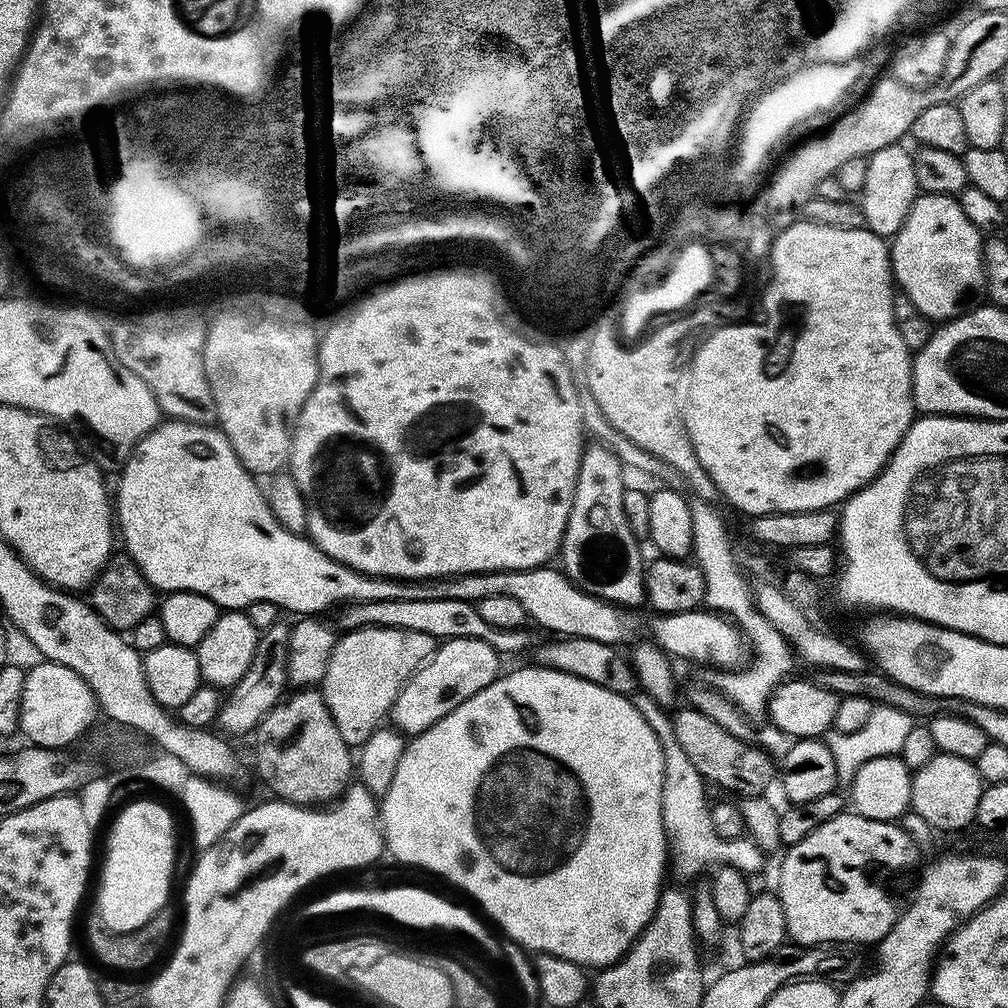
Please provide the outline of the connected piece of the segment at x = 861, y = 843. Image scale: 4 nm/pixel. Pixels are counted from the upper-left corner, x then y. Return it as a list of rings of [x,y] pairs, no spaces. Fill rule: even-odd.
[[[845,810],[839,816],[830,818],[830,822],[822,822],[822,826],[818,826],[818,830],[814,830],[814,834],[806,834],[806,838],[802,838],[802,842],[791,845],[787,849],[788,852],[780,860],[780,888],[778,887],[778,895],[782,902],[782,910],[786,914],[786,926],[788,927],[788,940],[793,944],[827,944],[829,946],[852,946],[848,944],[872,944],[879,945],[882,938],[886,938],[886,934],[890,934],[890,930],[894,926],[898,915],[898,907],[896,908],[896,900],[888,893],[888,888],[884,885],[884,879],[887,878],[888,872],[900,872],[903,868],[912,868],[916,864],[916,840],[908,832],[900,829],[899,823],[891,820],[871,820],[870,818],[862,818],[858,813],[851,810]]]

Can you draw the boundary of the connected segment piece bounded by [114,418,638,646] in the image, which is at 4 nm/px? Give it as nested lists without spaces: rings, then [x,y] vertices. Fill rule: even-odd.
[[[175,418],[165,419],[163,422],[156,425],[150,434],[146,434],[136,444],[136,449],[133,450],[127,462],[123,464],[120,476],[120,485],[114,488],[114,520],[118,525],[118,536],[124,539],[124,548],[127,559],[136,564],[137,569],[148,580],[153,589],[159,590],[161,593],[167,594],[170,592],[200,592],[203,596],[209,596],[218,607],[222,610],[246,610],[250,606],[250,602],[274,602],[276,607],[283,610],[285,613],[298,612],[301,617],[315,617],[317,614],[324,614],[327,608],[332,608],[335,604],[343,605],[345,602],[355,602],[358,604],[365,604],[366,602],[386,602],[390,598],[458,598],[459,600],[477,601],[482,598],[491,598],[502,594],[509,598],[515,598],[522,605],[522,610],[526,610],[529,621],[534,625],[537,624],[540,628],[545,628],[546,631],[552,632],[553,637],[563,638],[565,636],[573,636],[574,638],[590,638],[594,642],[606,642],[607,644],[615,644],[617,646],[624,646],[638,630],[638,620],[635,616],[637,614],[631,607],[620,607],[610,601],[600,600],[598,597],[591,596],[591,594],[584,592],[575,584],[567,574],[559,567],[545,566],[543,568],[531,568],[530,570],[514,570],[513,572],[479,572],[478,574],[470,574],[469,576],[453,576],[442,580],[387,580],[385,576],[367,576],[364,572],[356,572],[353,568],[348,568],[344,564],[339,564],[334,558],[330,558],[324,551],[316,544],[308,539],[307,535],[299,532],[290,532],[286,530],[279,522],[278,518],[274,518],[274,514],[268,505],[268,497],[258,485],[257,477],[252,473],[247,472],[242,466],[242,462],[234,454],[234,450],[230,446],[230,442],[225,438],[224,433],[220,431],[219,427],[212,424],[202,424],[190,420],[177,420]]]

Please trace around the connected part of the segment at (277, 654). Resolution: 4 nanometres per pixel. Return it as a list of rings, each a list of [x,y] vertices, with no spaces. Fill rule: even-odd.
[[[277,622],[265,632],[259,633],[254,658],[246,670],[246,674],[237,684],[233,684],[227,696],[220,705],[220,713],[215,723],[221,733],[229,732],[232,736],[244,736],[255,733],[256,728],[266,718],[266,714],[276,704],[279,704],[285,695],[284,686],[288,680],[288,636],[289,625]],[[229,695],[229,696],[228,696]],[[220,726],[220,727],[219,727]]]

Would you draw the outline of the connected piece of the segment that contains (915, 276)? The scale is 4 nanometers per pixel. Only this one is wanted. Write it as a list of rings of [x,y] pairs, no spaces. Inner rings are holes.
[[[917,195],[912,203],[910,214],[896,235],[890,240],[890,259],[895,283],[902,291],[903,299],[908,300],[926,319],[933,322],[947,322],[969,311],[977,303],[979,296],[985,295],[984,287],[984,242],[980,229],[962,214],[959,199],[954,196]]]

